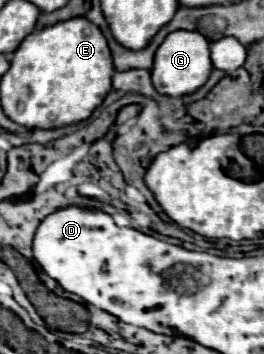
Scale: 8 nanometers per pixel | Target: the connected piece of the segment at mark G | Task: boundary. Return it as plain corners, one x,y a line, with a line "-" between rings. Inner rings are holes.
175,30
157,48
151,74
153,74
153,84
157,92
169,94
169,96
183,96
201,88
207,82
211,70
213,70
213,64
209,58
209,40
201,32

